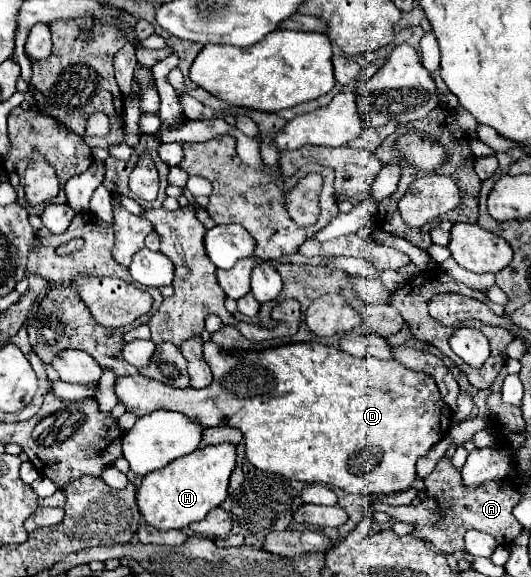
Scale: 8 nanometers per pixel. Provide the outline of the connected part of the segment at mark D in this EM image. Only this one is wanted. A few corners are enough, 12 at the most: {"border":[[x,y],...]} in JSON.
{"border":[[322,344],[126,376],[126,410],[234,426],[258,470],[404,492],[452,424],[430,374]]}

